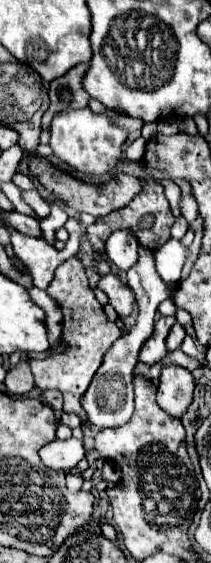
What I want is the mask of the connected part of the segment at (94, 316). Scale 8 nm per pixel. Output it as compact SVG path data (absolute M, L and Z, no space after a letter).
M71 257L69 261L65 261L63 265L57 267L55 279L49 285L47 295L61 305L63 341L67 343L67 351L61 355L43 359L43 361L31 359L29 365L31 365L33 377L35 377L35 385L43 391L45 389L61 391L63 393L63 411L75 411L81 417L81 423L85 425L87 417L85 417L85 411L81 409L81 397L85 395L95 371L99 369L103 355L113 345L113 341L123 335L123 331L115 323L107 321L103 307L99 305L99 301L95 299L89 283L87 283L83 263L77 257Z

